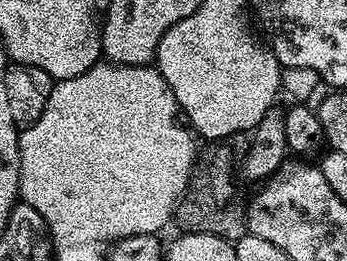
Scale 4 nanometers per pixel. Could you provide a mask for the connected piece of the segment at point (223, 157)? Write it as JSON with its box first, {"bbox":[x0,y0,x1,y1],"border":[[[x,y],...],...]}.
{"bbox":[174,144,246,243],"border":[[[217,144],[213,153],[199,154],[188,188],[174,210],[174,221],[185,233],[209,233],[235,243],[246,233],[246,197],[236,186],[238,177],[232,174],[232,153],[224,145],[227,144]]]}

